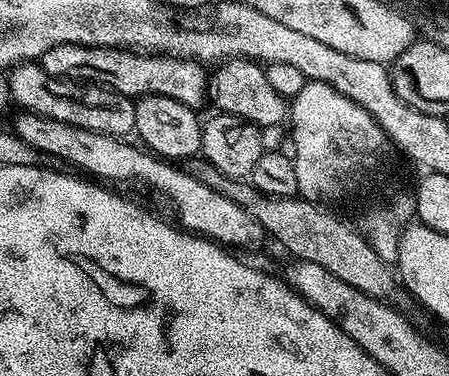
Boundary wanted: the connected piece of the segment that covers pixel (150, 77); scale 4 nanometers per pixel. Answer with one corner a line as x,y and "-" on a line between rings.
52,45
40,60
44,70
59,79
89,81
94,85
110,87
122,95
141,97
163,95
172,97
184,105
198,109
208,99
208,71
201,62
180,55
165,53
143,53
124,47
89,47
88,45

